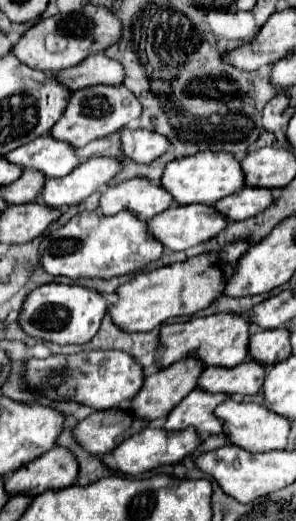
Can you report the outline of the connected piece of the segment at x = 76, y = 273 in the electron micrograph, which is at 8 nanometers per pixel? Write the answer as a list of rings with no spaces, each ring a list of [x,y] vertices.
[[[80,211],[66,225],[50,231],[40,243],[40,263],[52,275],[78,277],[100,277],[110,279],[146,269],[152,261],[158,261],[164,253],[164,245],[148,231],[148,223],[134,217],[130,211],[116,215],[104,215],[96,211]]]

